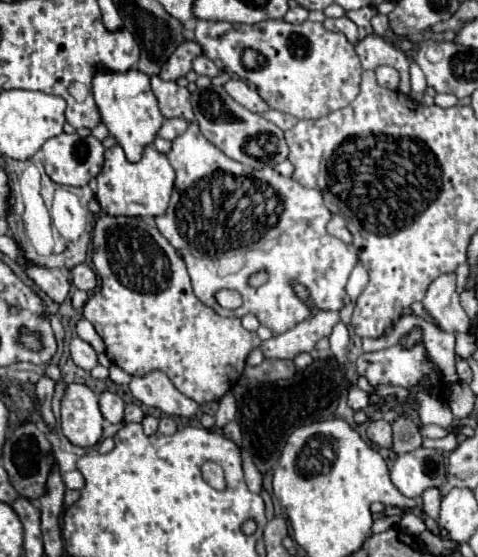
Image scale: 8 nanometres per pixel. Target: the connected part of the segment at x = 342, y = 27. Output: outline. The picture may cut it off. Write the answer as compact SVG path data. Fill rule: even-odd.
M337 17L337 19L325 19L323 21L323 25L325 25L325 29L329 29L329 31L339 31L339 33L343 33L351 43L357 43L357 25L349 19L349 17Z

